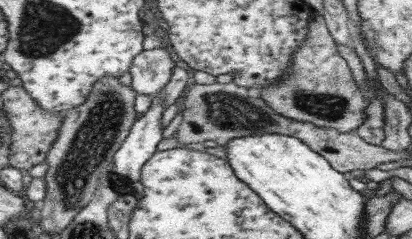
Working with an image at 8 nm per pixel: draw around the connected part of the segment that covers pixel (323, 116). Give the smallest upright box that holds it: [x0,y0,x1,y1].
[256,16,370,132]

